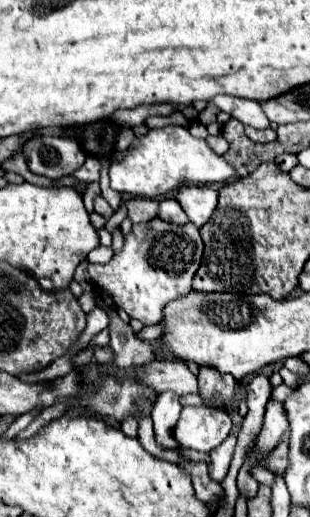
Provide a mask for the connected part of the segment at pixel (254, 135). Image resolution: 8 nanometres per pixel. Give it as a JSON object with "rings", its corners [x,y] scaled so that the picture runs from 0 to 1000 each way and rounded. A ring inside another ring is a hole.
{"rings":[[[794,242],[794,261],[826,273],[826,277],[871,277],[871,250],[858,253],[839,253],[839,250],[819,250],[806,242]]]}

